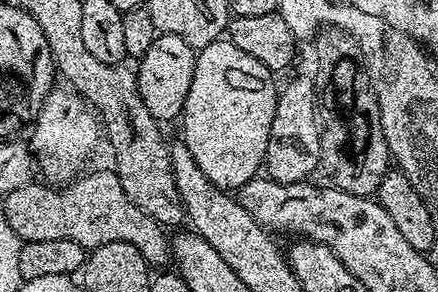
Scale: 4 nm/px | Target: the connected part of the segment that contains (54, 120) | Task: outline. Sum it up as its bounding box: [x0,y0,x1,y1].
[28,88,100,184]

